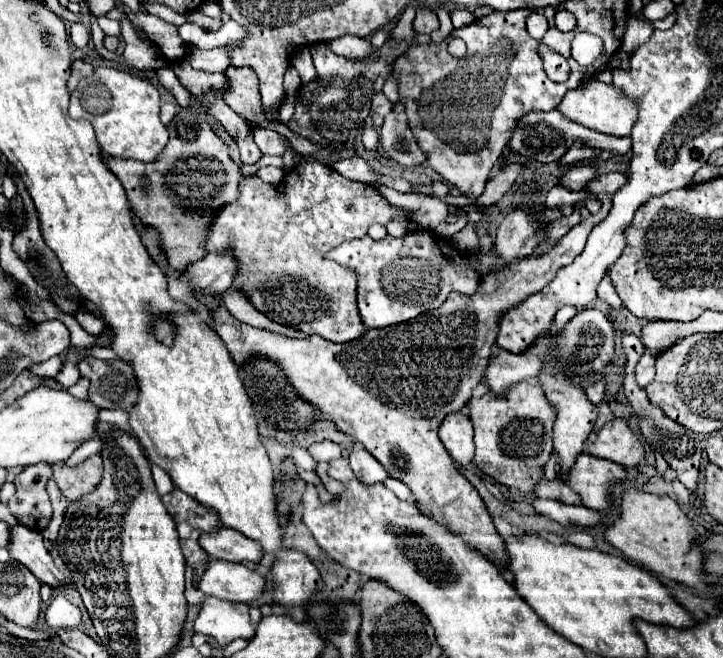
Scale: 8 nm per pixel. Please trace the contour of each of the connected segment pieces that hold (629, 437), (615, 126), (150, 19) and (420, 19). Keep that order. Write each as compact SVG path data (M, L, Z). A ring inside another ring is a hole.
M612 419L598 431L590 455L610 459L622 467L636 467L644 461L644 447L624 419Z
M592 79L592 81L584 83L584 87L576 87L576 89L568 91L556 109L574 123L580 123L592 131L616 135L616 137L630 135L630 129L638 115L636 105L628 97L624 97L618 89L614 89L612 85L606 85L598 79Z
M130 13L130 21L134 25L138 25L140 29L144 29L148 39L156 41L156 45L160 45L162 53L170 61L184 57L184 41L180 39L176 25L170 25L162 19L154 17L154 15L146 15L146 13Z
M418 9L416 11L416 19L414 19L414 29L416 33L432 33L440 27L438 17L434 11L430 9Z

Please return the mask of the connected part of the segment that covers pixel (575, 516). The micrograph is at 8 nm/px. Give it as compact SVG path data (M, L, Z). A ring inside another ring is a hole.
M532 499L536 513L548 515L562 525L596 525L600 523L600 515L582 505L566 505L554 499Z

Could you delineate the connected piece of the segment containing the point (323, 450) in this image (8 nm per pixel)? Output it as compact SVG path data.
M320 441L320 443L312 443L308 447L310 455L316 459L316 461L332 461L332 459L338 459L342 449L340 445L332 443L332 441Z

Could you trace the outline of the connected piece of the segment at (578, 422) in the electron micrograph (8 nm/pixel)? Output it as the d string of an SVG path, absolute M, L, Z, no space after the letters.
M542 371L542 375L539 375L540 383L546 391L546 397L548 401L552 401L552 405L558 409L556 413L556 423L554 423L554 449L558 453L558 469L560 473L566 473L576 455L582 453L582 443L584 439L588 437L588 433L592 431L594 427L594 421L596 421L596 405L592 405L586 397L586 393L580 389L580 387L572 387L570 381L564 379L564 375L556 375L552 377L552 374L549 374L545 371Z

